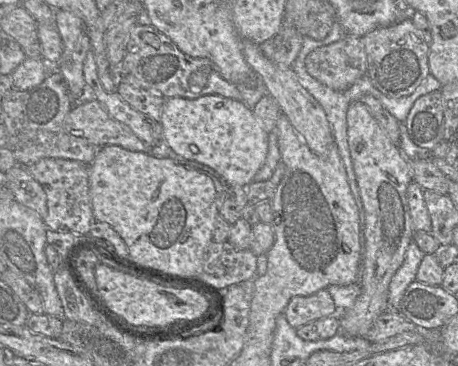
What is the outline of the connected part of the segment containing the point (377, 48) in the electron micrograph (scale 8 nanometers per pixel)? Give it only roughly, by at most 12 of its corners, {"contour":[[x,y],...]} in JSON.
{"contour":[[410,18],[362,37],[372,84],[391,98],[430,74]]}

